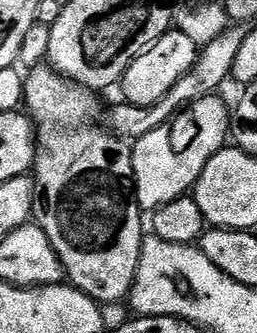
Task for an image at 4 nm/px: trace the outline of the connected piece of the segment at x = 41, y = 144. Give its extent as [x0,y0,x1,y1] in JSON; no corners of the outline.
[23,67,145,305]

